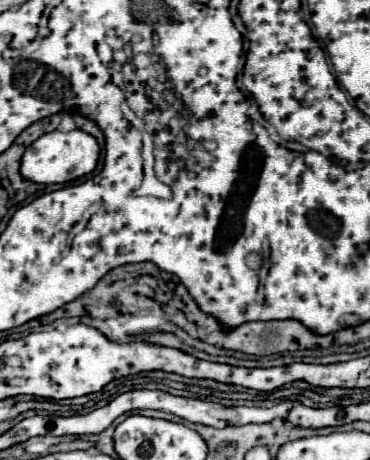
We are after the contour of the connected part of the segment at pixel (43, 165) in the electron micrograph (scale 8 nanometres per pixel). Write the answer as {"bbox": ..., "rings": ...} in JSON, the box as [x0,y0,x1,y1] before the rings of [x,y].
{"bbox":[21,130,99,184],"rings":[[[55,130],[43,134],[25,150],[21,158],[21,176],[37,184],[65,184],[93,172],[97,166],[97,158],[99,158],[99,144],[91,134],[83,130],[71,130],[71,132]]]}

